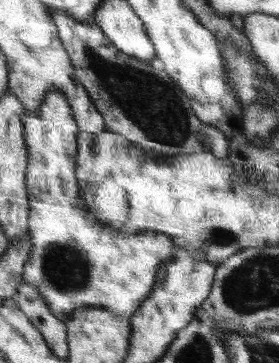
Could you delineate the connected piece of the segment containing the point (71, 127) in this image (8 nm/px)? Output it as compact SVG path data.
M53 91L48 94L39 110L23 116L25 145L27 145L27 183L29 203L28 232L31 248L23 277L46 300L45 304L60 321L71 319L79 308L107 309L115 316L131 318L151 293L159 265L173 259L174 244L169 236L155 231L129 234L103 224L83 200L77 177L78 123L74 109L65 93Z

